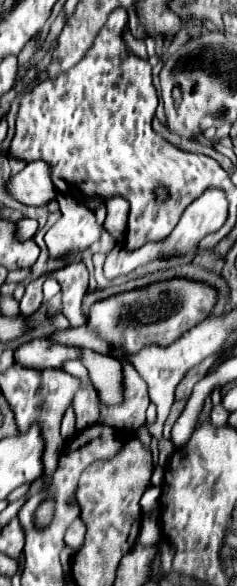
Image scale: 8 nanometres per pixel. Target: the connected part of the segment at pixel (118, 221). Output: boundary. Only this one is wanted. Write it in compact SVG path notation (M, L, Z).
M111 196L105 200L105 206L107 206L107 218L105 218L107 226L105 228L119 240L119 234L125 232L127 228L129 202L123 196Z

